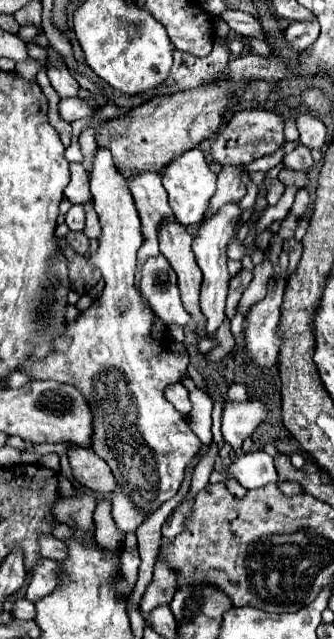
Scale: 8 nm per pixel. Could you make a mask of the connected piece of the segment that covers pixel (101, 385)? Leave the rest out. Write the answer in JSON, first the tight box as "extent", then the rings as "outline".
{"extent":[23,147,201,531],"outline":[[[97,147],[93,169],[91,169],[91,193],[93,205],[99,215],[103,233],[99,237],[99,249],[89,255],[89,261],[101,269],[105,289],[97,301],[91,303],[75,321],[67,323],[65,335],[53,341],[53,353],[43,361],[29,361],[23,371],[33,379],[53,379],[61,383],[75,385],[87,399],[93,415],[95,415],[95,435],[91,449],[111,467],[119,487],[117,493],[111,495],[113,503],[113,519],[119,531],[135,531],[157,507],[169,501],[181,481],[185,477],[185,467],[201,449],[201,441],[191,431],[187,419],[163,397],[167,385],[181,381],[181,373],[185,373],[189,357],[187,353],[177,355],[167,349],[165,343],[155,343],[151,339],[153,311],[143,303],[139,291],[135,289],[135,265],[137,265],[137,249],[143,243],[139,213],[133,203],[133,195],[125,177],[117,171],[111,151],[105,147]]]}

